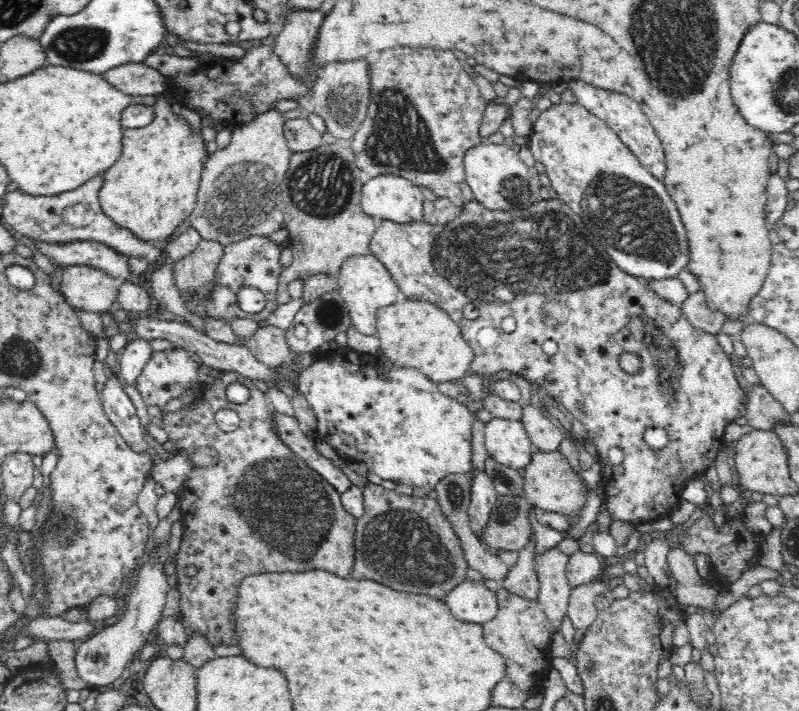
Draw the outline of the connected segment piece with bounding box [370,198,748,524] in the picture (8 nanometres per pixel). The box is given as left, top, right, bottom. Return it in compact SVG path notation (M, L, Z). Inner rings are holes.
M539 198L529 207L512 212L491 212L473 199L463 204L463 209L454 222L445 225L430 225L426 222L398 224L384 220L373 234L370 254L374 255L388 269L403 298L428 301L448 313L448 317L460 327L464 340L473 350L472 373L489 376L500 370L507 370L510 374L521 374L528 381L536 382L542 388L543 394L548 395L557 404L562 404L575 420L579 420L586 427L587 440L592 442L600 453L601 481L604 483L608 508L614 521L624 520L636 524L655 520L660 516L670 516L672 510L679 506L684 484L694 474L705 472L714 465L716 456L724 445L726 427L734 423L736 419L748 416L745 403L747 396L734 375L733 365L736 360L720 346L717 335L694 328L684 316L680 305L672 304L658 296L651 289L648 278L625 273L610 258L605 248L601 246L601 242L592 235L583 219L560 198L548 200ZM468 302L476 303L476 320L469 320L462 313L462 306L466 306ZM544 340L554 340L558 344L556 354L547 355L542 351ZM622 352L635 352L642 359L641 373L628 375L622 371L622 367L618 364L618 356ZM650 428L664 428L668 436L668 443L661 450L652 450L644 441L644 434ZM610 448L618 448L624 453L622 464L610 462L608 456Z

